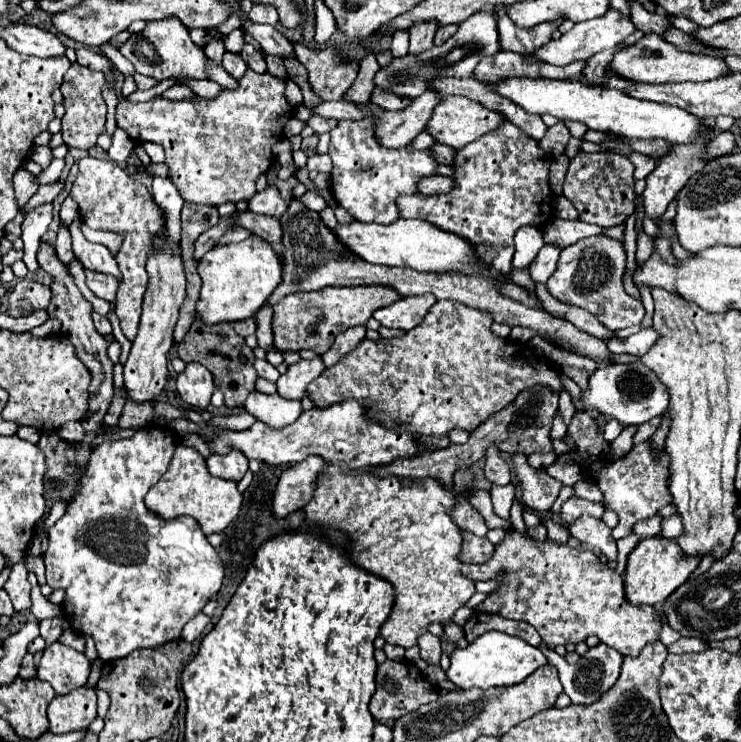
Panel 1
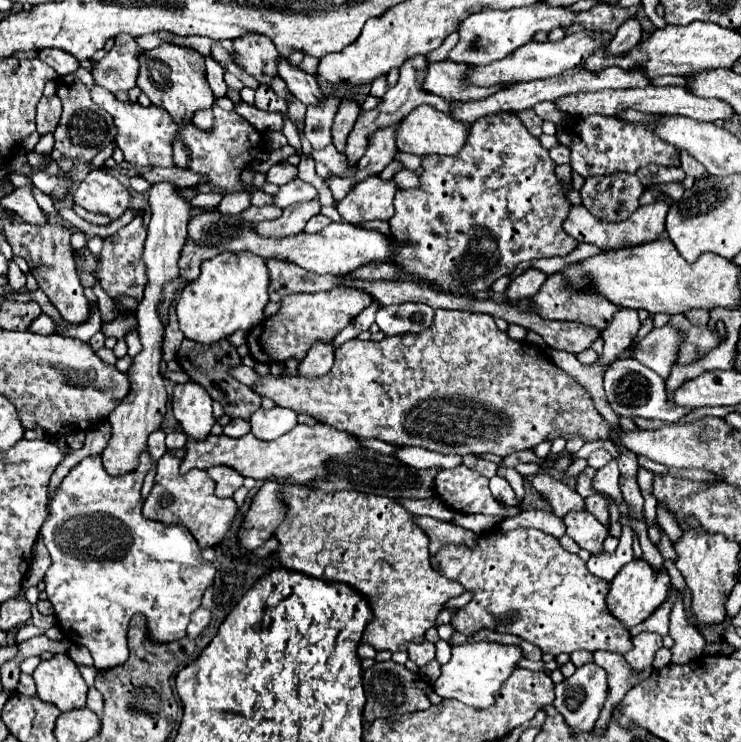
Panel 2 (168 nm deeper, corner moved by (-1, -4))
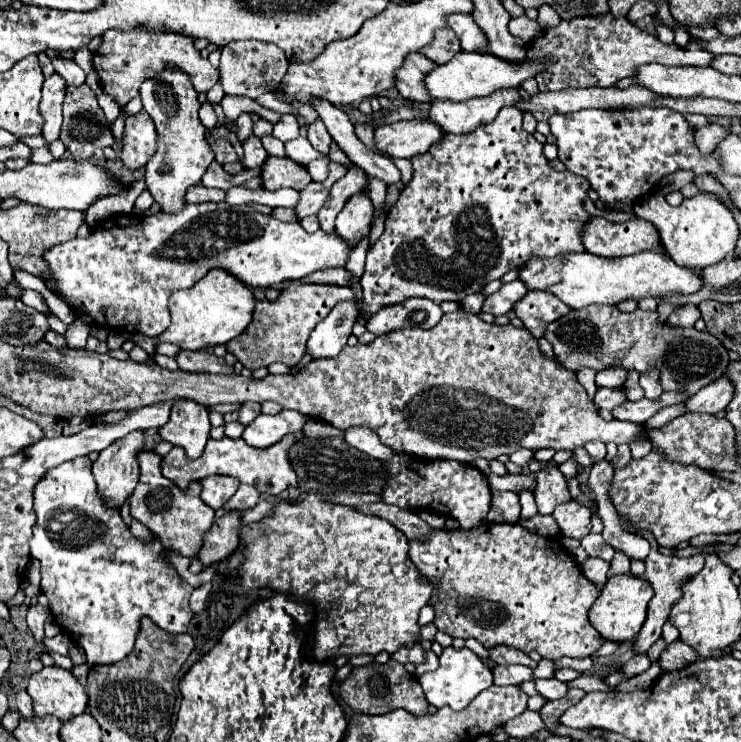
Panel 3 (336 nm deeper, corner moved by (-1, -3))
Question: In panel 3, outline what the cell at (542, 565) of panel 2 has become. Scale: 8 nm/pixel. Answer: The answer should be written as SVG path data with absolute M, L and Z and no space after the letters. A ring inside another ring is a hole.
M480 523L478 527L472 527L472 529L436 529L436 531L430 531L430 535L426 535L424 539L414 539L414 541L408 541L410 545L410 561L416 565L418 573L420 573L420 579L428 581L434 585L434 591L432 591L432 597L428 599L428 605L434 607L434 625L438 627L438 631L450 635L450 637L460 637L460 639L476 639L484 645L484 649L492 649L496 645L506 645L506 647L514 647L518 651L524 651L524 653L530 653L530 651L538 651L544 659L550 659L550 661L556 661L560 657L590 657L604 641L600 639L600 633L596 629L590 627L588 623L588 609L592 607L592 603L596 601L596 597L600 595L600 589L594 585L594 583L588 583L588 579L582 575L580 567L576 565L576 561L572 559L572 555L562 549L562 545L556 541L556 539L546 539L546 537L540 537L536 533L530 533L528 529L524 529L522 525L518 523Z

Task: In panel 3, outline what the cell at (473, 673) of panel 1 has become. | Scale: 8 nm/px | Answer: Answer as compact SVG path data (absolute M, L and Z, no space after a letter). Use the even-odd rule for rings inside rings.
M448 647L442 651L442 655L438 657L440 665L436 671L432 673L424 673L418 679L418 683L422 685L422 691L424 691L424 697L428 701L428 705L434 705L434 707L450 707L454 711L460 711L464 709L480 691L488 689L492 685L492 669L480 661L470 649L460 649L456 651L454 647Z

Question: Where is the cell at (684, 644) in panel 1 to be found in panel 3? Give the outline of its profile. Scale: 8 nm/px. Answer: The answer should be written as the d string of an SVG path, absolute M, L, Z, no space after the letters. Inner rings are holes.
M636 655L636 657L632 657L630 661L626 661L626 663L622 665L622 675L624 675L626 679L630 679L630 677L634 677L634 675L644 673L648 667L650 667L648 657L646 657L646 655Z

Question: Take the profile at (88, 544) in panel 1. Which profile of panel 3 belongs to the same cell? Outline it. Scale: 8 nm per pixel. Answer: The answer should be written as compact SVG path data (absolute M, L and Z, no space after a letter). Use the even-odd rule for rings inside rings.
M88 457L64 461L44 473L34 489L34 513L36 525L34 537L30 539L30 555L40 561L40 589L50 599L54 621L76 645L86 651L90 667L118 663L124 659L134 649L142 617L148 617L154 625L168 633L186 633L192 619L188 597L194 587L180 581L172 565L166 561L164 547L158 539L152 539L150 543L134 539L124 525L120 511L104 507L104 501L96 495L92 461Z

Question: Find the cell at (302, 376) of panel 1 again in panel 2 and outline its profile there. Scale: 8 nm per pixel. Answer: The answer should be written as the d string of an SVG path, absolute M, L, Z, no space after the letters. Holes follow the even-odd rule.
M318 344L310 348L308 356L298 366L298 376L304 378L320 378L324 376L334 364L334 348L332 344Z

